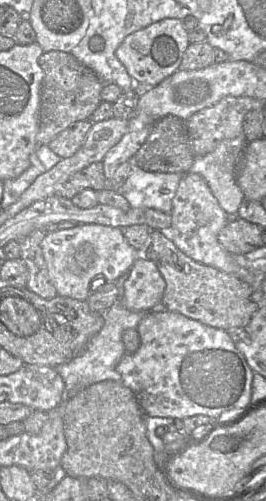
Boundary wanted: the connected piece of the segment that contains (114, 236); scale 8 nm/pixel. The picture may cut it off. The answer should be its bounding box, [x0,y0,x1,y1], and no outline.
[42,224,140,301]

